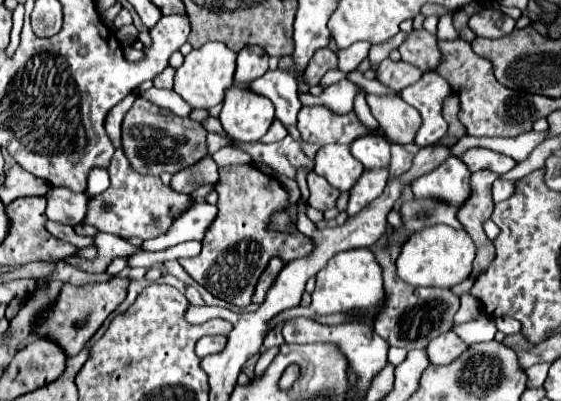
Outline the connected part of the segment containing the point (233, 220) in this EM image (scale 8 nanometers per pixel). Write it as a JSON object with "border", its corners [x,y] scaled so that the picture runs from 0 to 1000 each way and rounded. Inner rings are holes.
{"border":[[[451,409],[390,424],[387,484],[390,534],[362,594],[358,633],[348,643],[319,643],[319,658],[380,738],[437,768],[447,758],[458,698],[487,638],[501,638],[515,653],[522,643],[547,638],[561,608],[551,589],[529,574],[529,509],[519,514],[512,474],[501,464],[501,454],[490,439],[465,429]],[[497,524],[515,529],[522,554],[519,579],[501,584],[497,574],[483,569],[483,544]]]}

